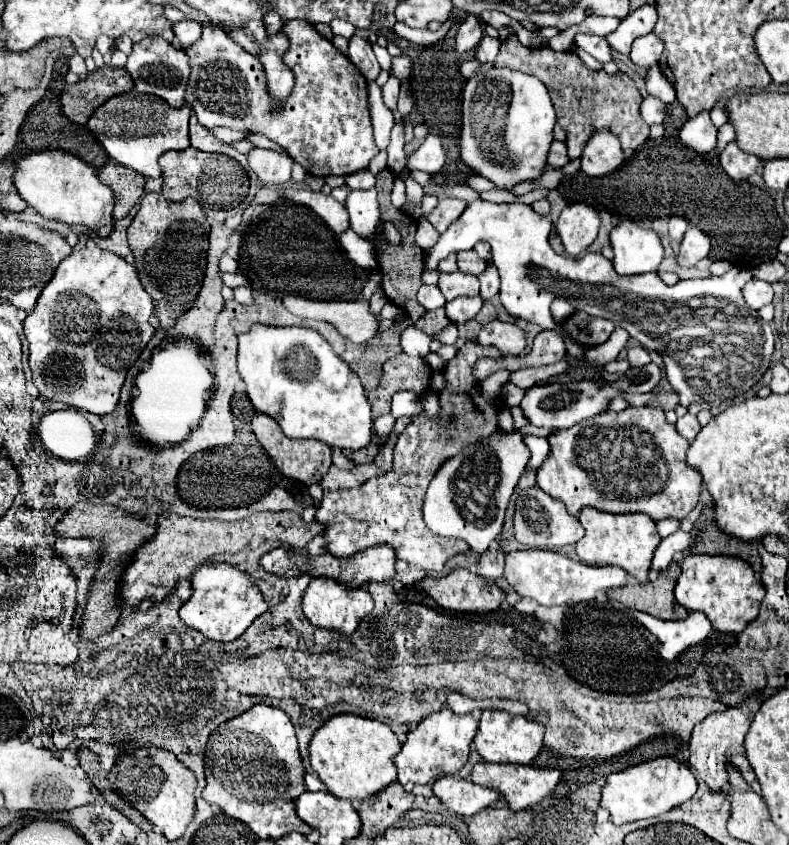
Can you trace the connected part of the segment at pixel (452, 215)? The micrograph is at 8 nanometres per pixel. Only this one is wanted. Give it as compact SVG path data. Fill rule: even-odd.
M441 199L439 205L433 209L431 215L427 215L427 221L437 229L437 233L445 233L447 227L457 221L457 217L463 213L467 203L463 199Z

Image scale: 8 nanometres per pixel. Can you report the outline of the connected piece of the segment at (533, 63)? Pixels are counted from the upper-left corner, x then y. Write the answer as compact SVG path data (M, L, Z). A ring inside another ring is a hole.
M515 33L501 43L495 67L507 67L535 75L545 83L557 111L557 123L567 131L571 159L579 159L587 139L601 129L615 133L623 149L637 149L649 139L649 125L639 117L639 105L643 97L627 73L609 75L605 71L593 71L585 67L575 53L557 53L549 47L523 47Z

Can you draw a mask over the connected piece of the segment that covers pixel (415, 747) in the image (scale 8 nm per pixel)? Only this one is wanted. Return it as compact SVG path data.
M445 707L425 717L413 731L407 733L407 741L403 743L397 757L393 757L393 763L397 767L397 781L401 785L427 785L439 777L457 773L467 763L469 743L473 741L477 727L479 721L473 715L455 715Z

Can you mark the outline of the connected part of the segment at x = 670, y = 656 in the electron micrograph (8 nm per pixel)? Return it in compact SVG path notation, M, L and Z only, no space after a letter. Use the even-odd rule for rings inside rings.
M699 611L689 613L683 621L663 621L641 613L641 625L657 637L657 657L667 663L675 661L687 647L701 643L711 633L709 619Z

